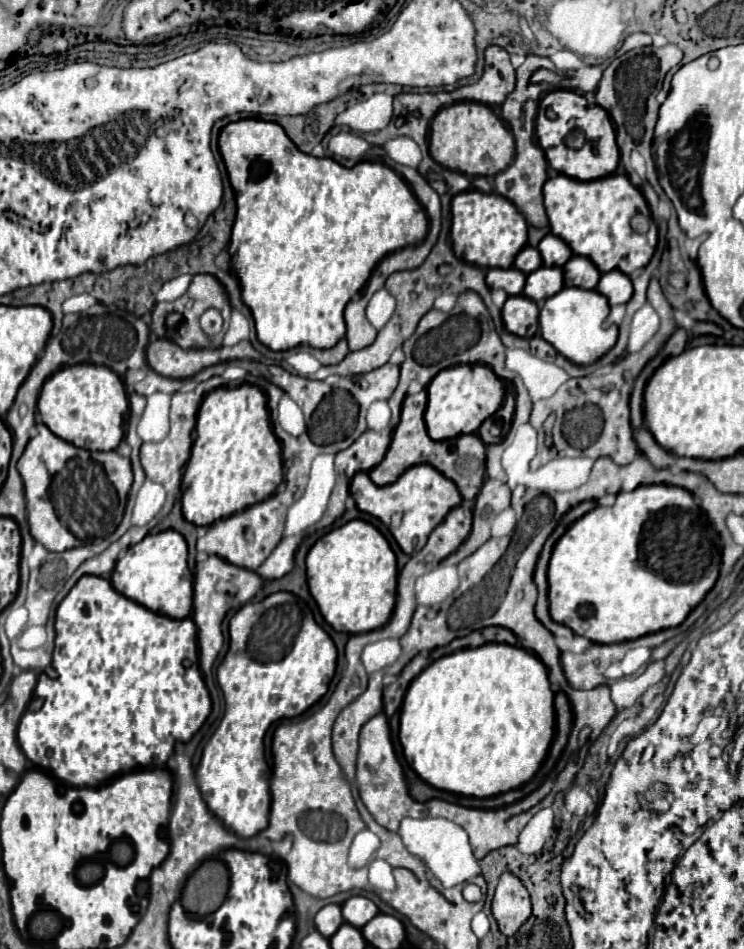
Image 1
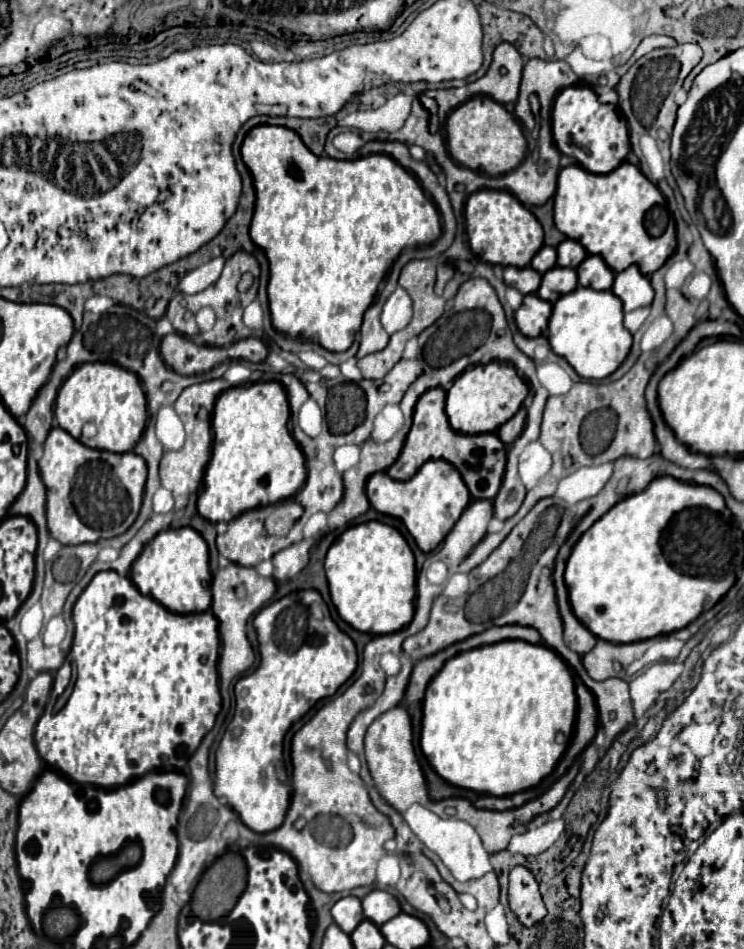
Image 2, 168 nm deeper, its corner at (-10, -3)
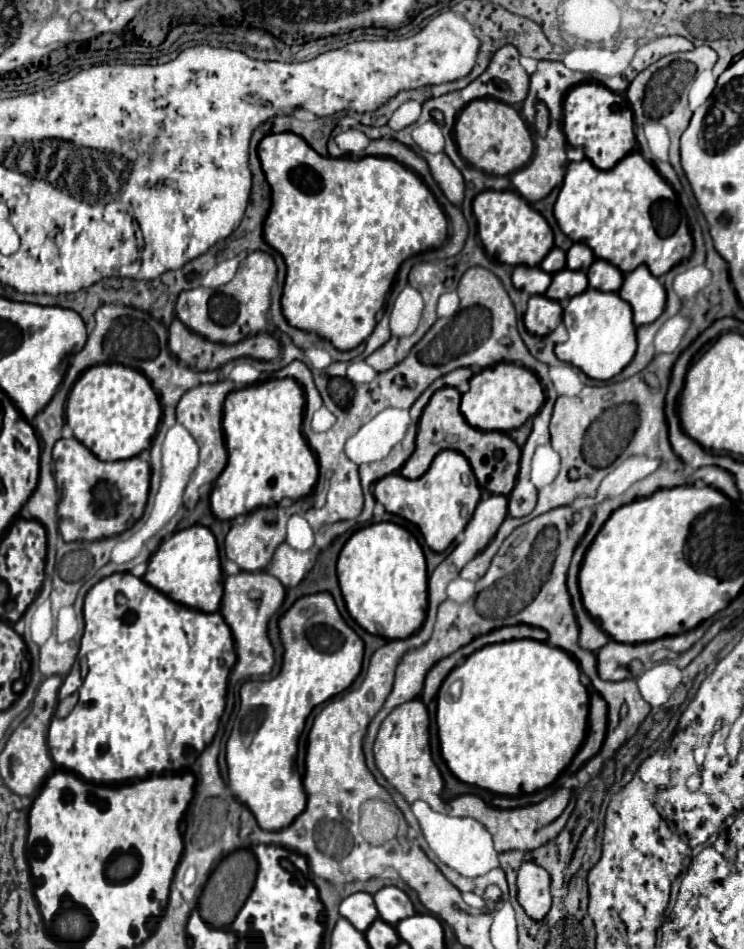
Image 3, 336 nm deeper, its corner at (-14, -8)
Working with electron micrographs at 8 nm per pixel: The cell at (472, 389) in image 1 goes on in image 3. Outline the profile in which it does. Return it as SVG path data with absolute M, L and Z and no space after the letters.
M500 362L474 374L474 378L470 380L470 390L462 396L460 408L468 424L478 430L510 432L520 428L534 414L538 414L542 404L544 404L544 388L538 376L520 364Z

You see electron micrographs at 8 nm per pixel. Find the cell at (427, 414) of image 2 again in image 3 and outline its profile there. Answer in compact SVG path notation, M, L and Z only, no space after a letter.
M440 388L428 402L428 406L424 408L420 422L418 422L418 436L416 436L416 450L414 454L408 458L408 462L400 468L400 474L406 478L420 478L430 462L434 460L434 456L446 448L454 448L458 452L462 452L472 468L474 474L478 478L478 484L492 492L492 494L510 494L516 482L516 474L518 474L518 462L520 462L520 446L504 432L496 432L496 430L478 430L472 428L466 418L460 412L460 392L456 388Z

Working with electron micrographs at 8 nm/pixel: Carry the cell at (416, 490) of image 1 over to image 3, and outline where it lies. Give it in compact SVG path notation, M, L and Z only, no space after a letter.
M442 450L430 464L428 472L416 480L408 480L398 472L380 478L374 486L374 498L384 504L386 512L398 514L416 524L432 550L444 552L470 522L480 500L480 488L464 454L456 450Z

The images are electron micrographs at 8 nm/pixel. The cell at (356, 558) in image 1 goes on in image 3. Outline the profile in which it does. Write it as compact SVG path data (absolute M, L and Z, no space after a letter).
M378 522L354 532L338 556L338 580L350 616L370 634L388 640L408 638L424 624L428 608L426 558L406 528Z

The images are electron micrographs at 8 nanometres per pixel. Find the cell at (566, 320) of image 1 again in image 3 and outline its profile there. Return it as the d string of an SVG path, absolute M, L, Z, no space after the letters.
M588 288L584 294L570 298L564 308L564 326L568 340L556 344L556 356L574 364L586 376L608 380L630 364L636 354L636 326L632 322L632 308L618 294L604 294Z

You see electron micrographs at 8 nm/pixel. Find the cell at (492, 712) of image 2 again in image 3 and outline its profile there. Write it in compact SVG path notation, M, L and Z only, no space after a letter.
M510 640L488 644L470 654L444 680L438 692L438 736L442 756L452 774L496 794L532 794L556 780L556 776L572 762L588 726L588 690L580 682L578 662L548 642Z

